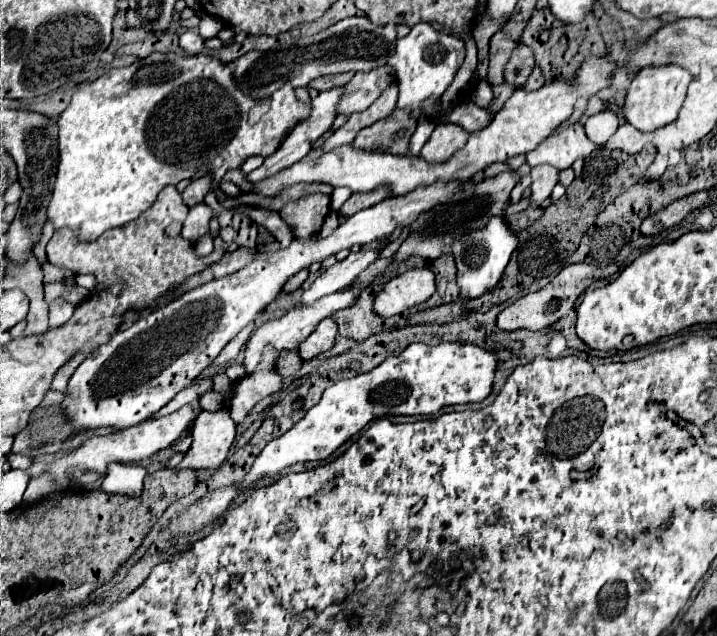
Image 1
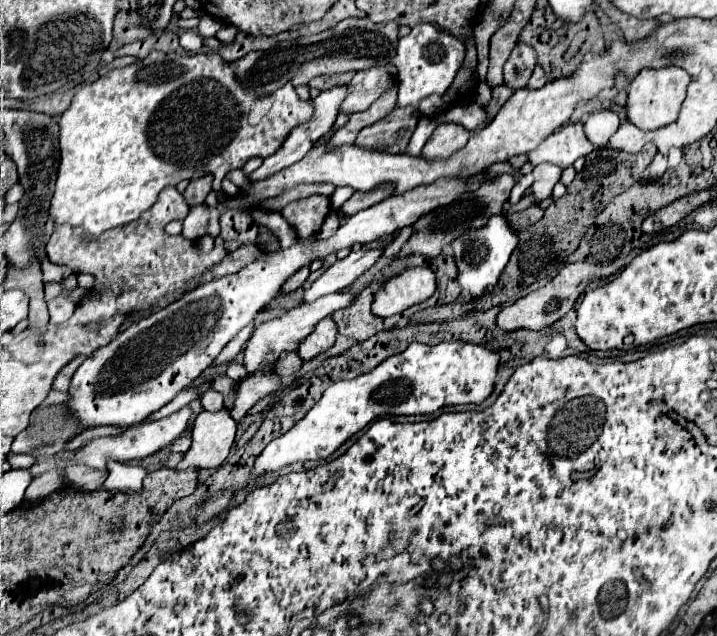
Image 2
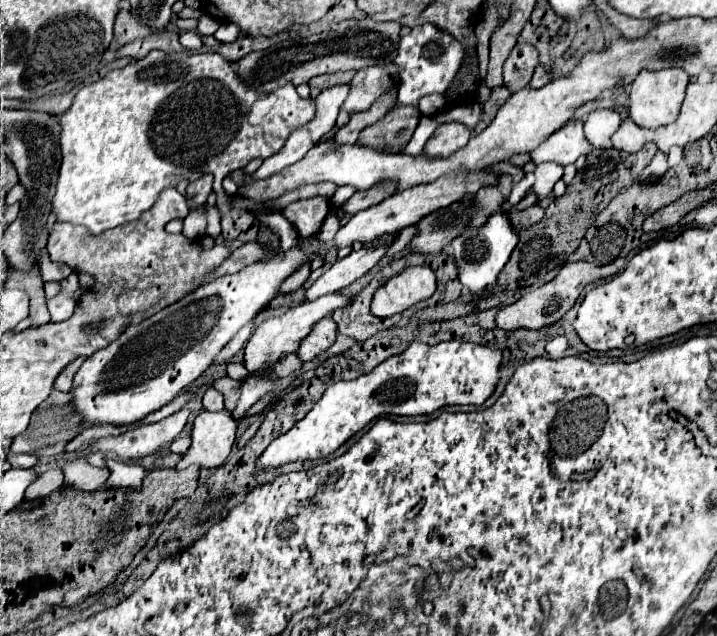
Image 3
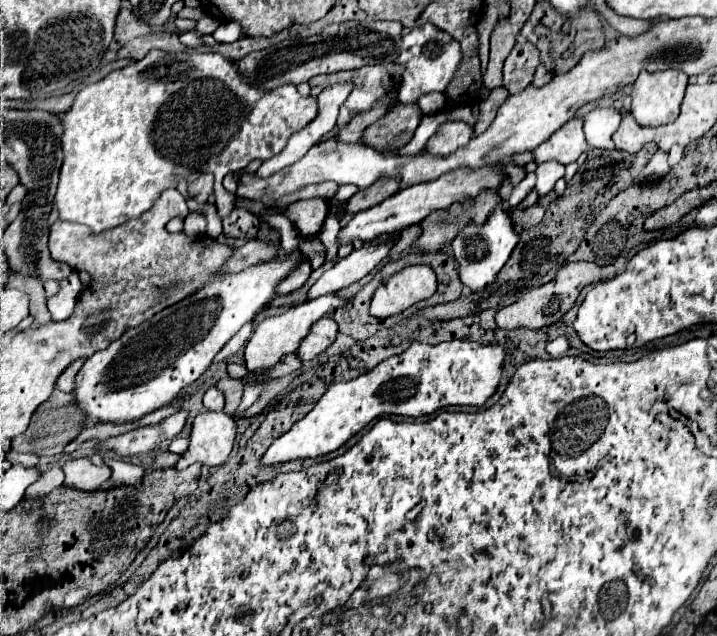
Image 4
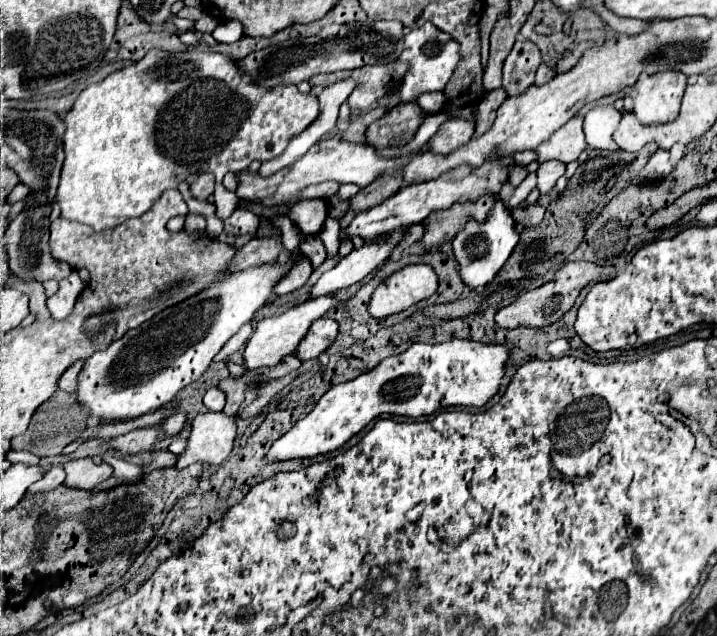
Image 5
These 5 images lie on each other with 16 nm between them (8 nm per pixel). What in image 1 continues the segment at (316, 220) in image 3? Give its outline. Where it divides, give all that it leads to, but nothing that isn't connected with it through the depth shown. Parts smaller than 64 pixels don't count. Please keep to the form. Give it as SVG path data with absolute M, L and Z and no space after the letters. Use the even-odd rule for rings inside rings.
M308 194L298 200L290 200L280 210L280 216L292 230L294 238L316 236L322 228L324 218L328 216L328 196L326 194Z

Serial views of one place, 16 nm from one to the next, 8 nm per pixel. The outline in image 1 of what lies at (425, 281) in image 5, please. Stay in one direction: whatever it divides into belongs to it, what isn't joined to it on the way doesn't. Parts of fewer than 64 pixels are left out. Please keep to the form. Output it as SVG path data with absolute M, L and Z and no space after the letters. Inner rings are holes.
M414 268L404 272L402 276L392 278L374 300L374 310L388 318L394 314L402 314L412 306L426 302L436 290L434 274L428 268Z

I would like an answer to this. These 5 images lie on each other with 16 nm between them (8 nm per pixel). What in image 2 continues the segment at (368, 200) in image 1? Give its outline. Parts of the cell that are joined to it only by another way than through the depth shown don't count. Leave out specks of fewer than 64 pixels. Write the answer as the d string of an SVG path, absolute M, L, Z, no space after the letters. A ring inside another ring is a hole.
M374 188L372 192L366 192L366 194L364 192L354 192L346 200L346 204L340 208L340 212L344 216L352 216L352 214L364 210L364 208L370 208L370 206L378 204L380 200L386 200L388 196L392 196L392 188Z

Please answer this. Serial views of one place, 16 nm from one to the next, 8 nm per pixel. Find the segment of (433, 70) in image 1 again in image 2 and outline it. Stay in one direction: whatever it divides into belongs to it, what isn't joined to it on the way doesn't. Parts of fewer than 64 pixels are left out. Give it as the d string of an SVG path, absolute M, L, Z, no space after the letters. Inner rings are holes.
M418 24L412 28L412 32L398 40L396 56L390 58L390 64L398 70L398 106L412 106L416 116L422 118L418 106L424 98L430 94L442 96L446 88L452 84L456 72L460 70L464 62L466 50L464 44L452 36L436 30L432 24Z

